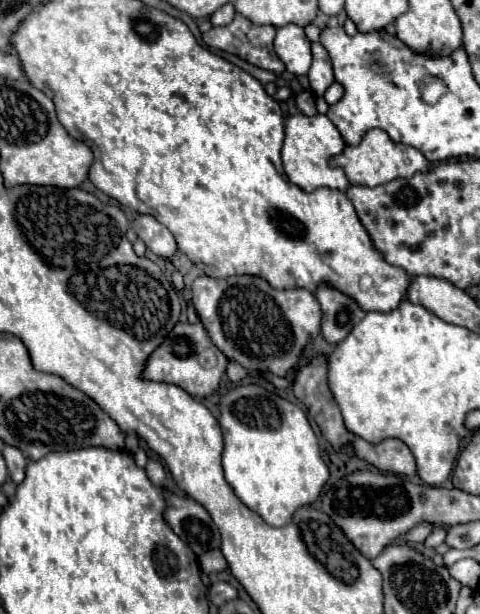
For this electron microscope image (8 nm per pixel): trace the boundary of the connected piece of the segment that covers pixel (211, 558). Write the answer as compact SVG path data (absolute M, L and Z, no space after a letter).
M212 549L212 551L206 551L204 555L200 555L200 565L202 565L202 571L224 571L226 569L226 559L222 555L220 549Z

